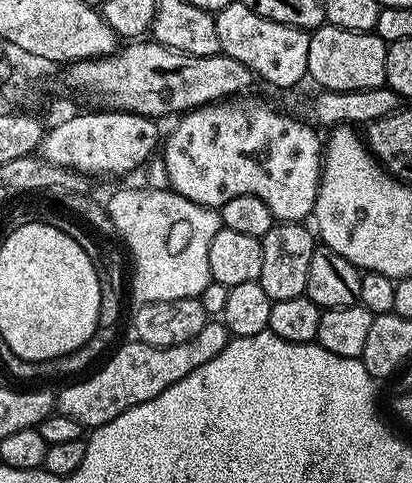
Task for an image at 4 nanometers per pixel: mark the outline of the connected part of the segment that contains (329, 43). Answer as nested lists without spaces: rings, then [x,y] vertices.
[[[324,23],[310,32],[308,42],[308,76],[318,83],[319,89],[328,92],[340,90],[372,90],[386,83],[386,46],[387,43],[371,32],[353,32],[338,29]]]

